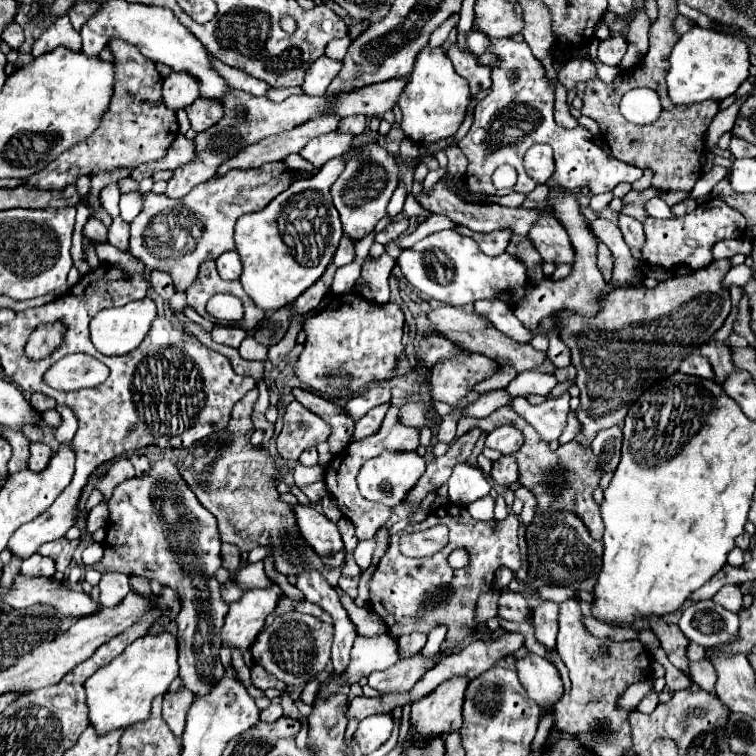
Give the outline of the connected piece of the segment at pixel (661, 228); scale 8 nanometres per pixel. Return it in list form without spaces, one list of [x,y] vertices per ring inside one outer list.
[[[712,198],[712,200],[706,200],[706,204],[698,204],[698,208],[694,208],[682,218],[672,218],[672,220],[648,218],[644,222],[646,246],[642,250],[642,256],[648,260],[648,264],[660,266],[666,270],[685,263],[694,270],[705,268],[710,264],[710,248],[716,242],[736,238],[745,239],[742,236],[746,228],[747,222],[740,212],[728,207],[722,198]]]

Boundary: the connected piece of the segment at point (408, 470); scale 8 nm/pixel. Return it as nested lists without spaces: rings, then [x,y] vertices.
[[[410,450],[406,454],[390,454],[390,452],[386,452],[386,454],[380,454],[378,458],[372,458],[372,460],[364,462],[364,466],[360,468],[358,488],[360,488],[364,498],[394,508],[406,498],[408,490],[424,474],[424,468],[426,468],[426,460],[422,456],[418,456],[416,450]]]

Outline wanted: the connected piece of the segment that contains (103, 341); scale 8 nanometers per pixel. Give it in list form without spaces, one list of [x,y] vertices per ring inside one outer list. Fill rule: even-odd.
[[[150,298],[134,300],[134,302],[128,302],[126,306],[120,306],[120,308],[106,308],[102,312],[98,312],[90,322],[92,342],[94,342],[96,350],[106,356],[128,354],[140,346],[140,342],[148,334],[154,318],[156,318],[156,304]]]

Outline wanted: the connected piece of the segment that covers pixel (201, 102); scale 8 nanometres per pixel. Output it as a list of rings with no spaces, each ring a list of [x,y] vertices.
[[[196,98],[188,108],[188,120],[196,132],[202,132],[222,118],[222,102],[210,98]]]

